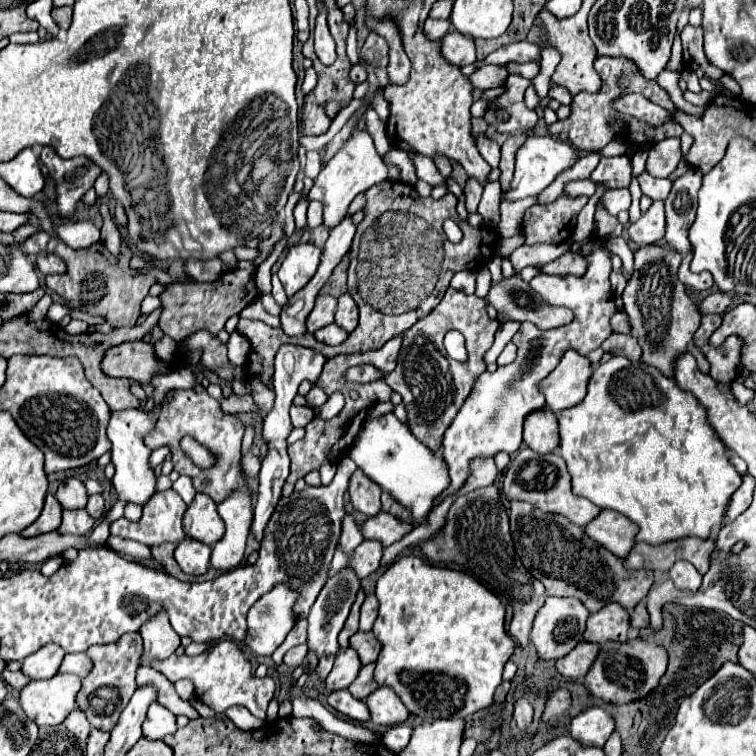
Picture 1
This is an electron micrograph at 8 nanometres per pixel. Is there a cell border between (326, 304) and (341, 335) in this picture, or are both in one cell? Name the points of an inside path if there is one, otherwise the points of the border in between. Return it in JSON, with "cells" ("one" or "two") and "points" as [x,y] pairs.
{"cells":"two","points":[[314,335],[314,332],[316,332],[316,330],[319,330],[324,326],[328,326],[328,324],[334,323]]}

